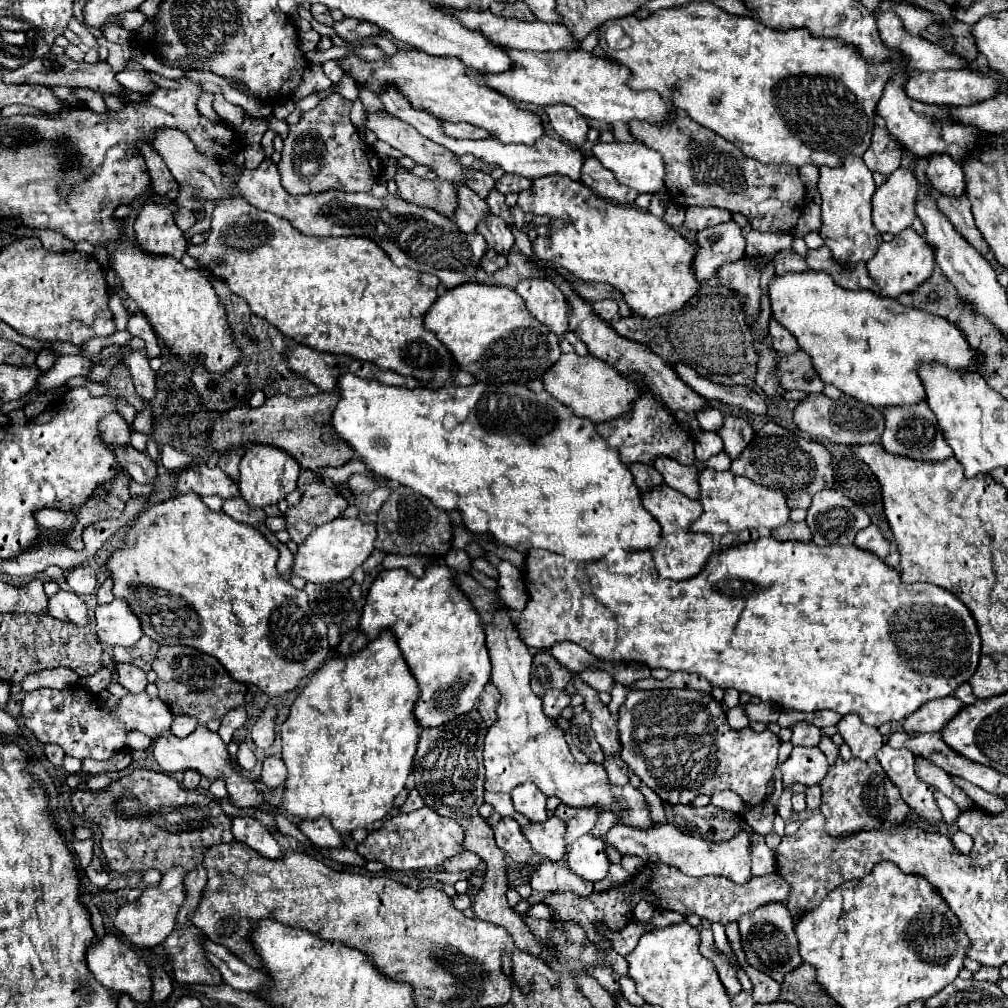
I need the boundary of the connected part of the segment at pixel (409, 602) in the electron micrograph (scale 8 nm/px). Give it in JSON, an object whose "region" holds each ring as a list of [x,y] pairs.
{"region":[[[443,560],[427,564],[421,578],[413,578],[407,570],[383,570],[373,586],[369,588],[367,602],[363,606],[363,614],[359,620],[359,630],[373,640],[381,634],[381,630],[391,630],[397,638],[403,658],[419,684],[419,698],[413,708],[413,716],[421,728],[443,726],[457,716],[469,714],[477,706],[477,698],[483,692],[483,686],[491,678],[491,662],[485,648],[485,634],[481,620],[471,606],[471,602],[453,586],[453,572],[445,566]]]}

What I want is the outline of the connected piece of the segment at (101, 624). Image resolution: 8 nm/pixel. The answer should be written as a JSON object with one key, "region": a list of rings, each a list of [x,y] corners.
{"region":[[[115,598],[111,604],[103,604],[95,608],[95,630],[99,644],[103,646],[133,646],[141,636],[141,624],[131,610],[127,610],[127,604],[119,598]]]}

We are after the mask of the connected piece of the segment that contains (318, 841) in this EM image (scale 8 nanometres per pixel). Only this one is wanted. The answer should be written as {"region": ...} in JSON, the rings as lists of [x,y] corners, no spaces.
{"region":[[[311,820],[311,822],[299,822],[299,830],[319,848],[343,848],[343,840],[339,832],[327,822],[327,820]]]}

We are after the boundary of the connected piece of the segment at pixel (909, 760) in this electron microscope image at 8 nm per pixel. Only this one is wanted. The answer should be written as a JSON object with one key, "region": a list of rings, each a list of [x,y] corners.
{"region":[[[885,744],[879,750],[879,754],[875,754],[875,758],[881,762],[881,766],[885,768],[891,782],[899,788],[901,798],[919,816],[923,816],[931,822],[941,820],[941,812],[933,798],[931,786],[925,784],[923,780],[919,780],[919,776],[915,774],[915,756],[911,754],[909,748],[891,748]]]}

